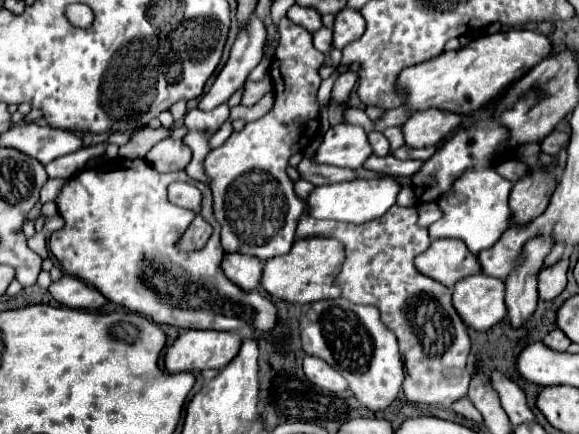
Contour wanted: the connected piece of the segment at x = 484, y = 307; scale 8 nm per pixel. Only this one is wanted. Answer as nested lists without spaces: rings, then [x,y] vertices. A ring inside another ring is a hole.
[[[482,273],[460,279],[454,285],[452,301],[464,323],[476,331],[490,329],[508,313],[504,303],[504,281]]]

